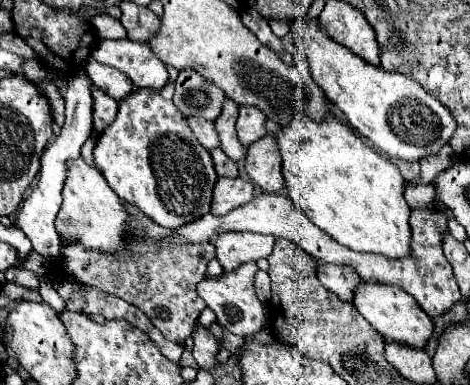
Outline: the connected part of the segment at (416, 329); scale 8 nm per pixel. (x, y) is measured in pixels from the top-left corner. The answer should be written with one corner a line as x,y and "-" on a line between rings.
361,283
359,289
355,291
353,305
385,339
393,339
393,341
409,345
413,349
423,349
435,331
433,319
417,305
417,301
409,293
405,293
393,285

